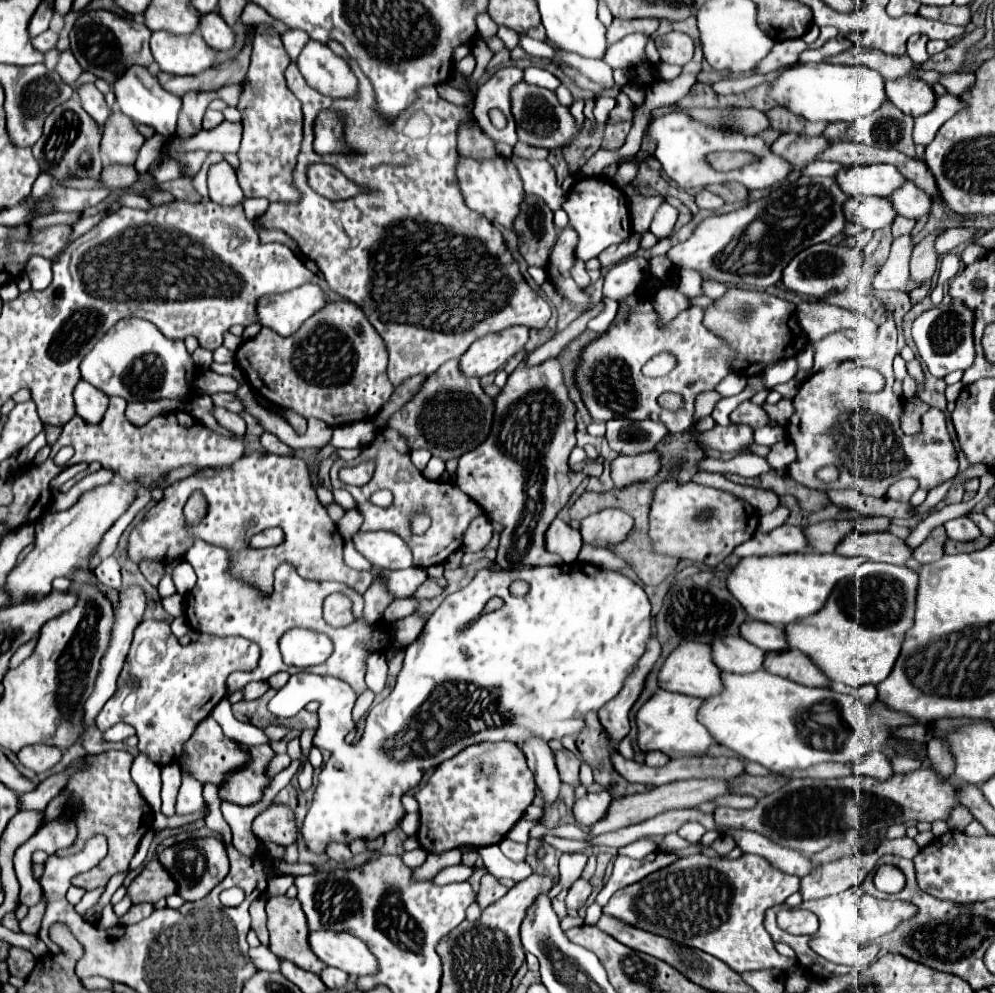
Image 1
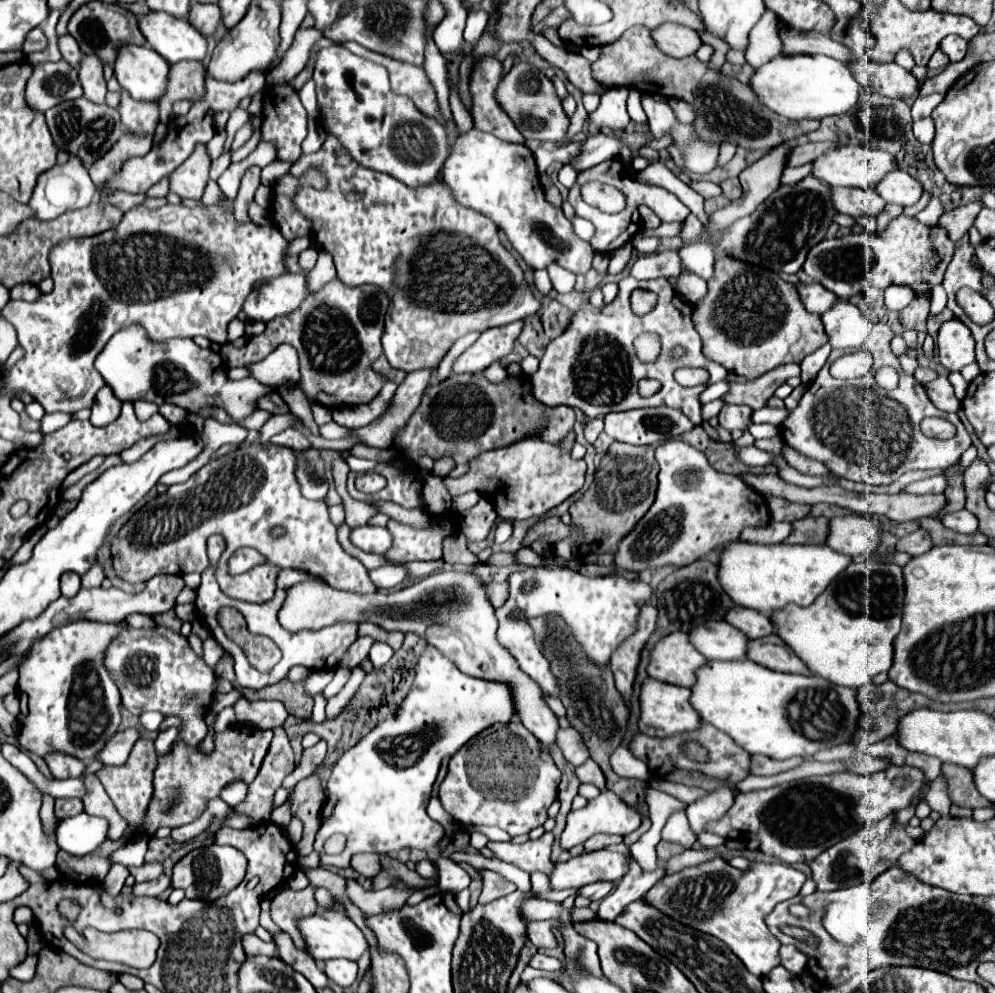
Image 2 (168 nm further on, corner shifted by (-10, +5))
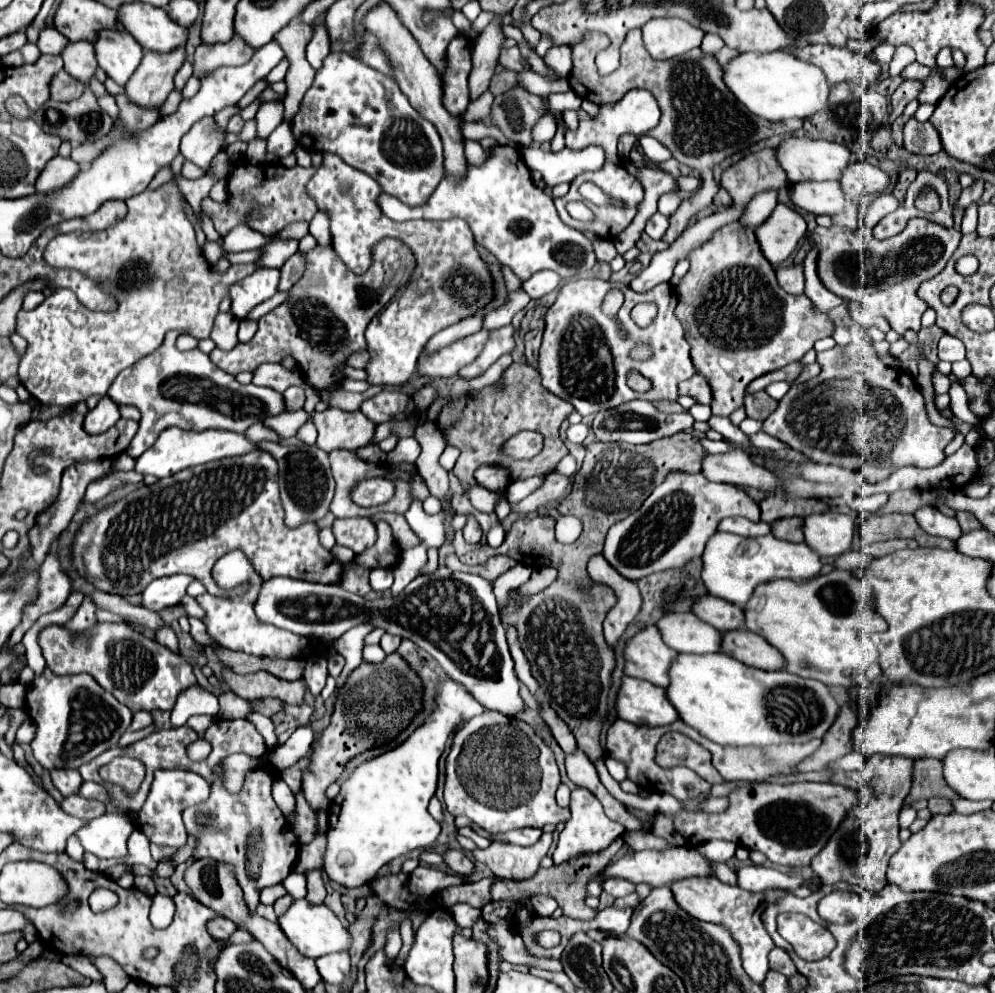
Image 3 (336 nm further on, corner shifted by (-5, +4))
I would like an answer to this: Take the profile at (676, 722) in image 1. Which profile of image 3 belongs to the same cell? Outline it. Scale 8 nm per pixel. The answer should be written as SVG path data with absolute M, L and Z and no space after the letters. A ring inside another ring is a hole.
M622 677L622 685L616 695L616 715L634 725L648 727L678 721L678 713L666 699L664 689L634 677Z

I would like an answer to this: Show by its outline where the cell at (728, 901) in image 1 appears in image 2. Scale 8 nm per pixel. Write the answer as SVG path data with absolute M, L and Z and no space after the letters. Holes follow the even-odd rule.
M715 858L661 878L653 890L641 896L641 900L649 906L657 906L665 916L689 928L719 938L751 974L765 976L781 964L781 944L769 932L765 916L775 908L775 904L797 896L805 880L807 876L801 870L783 862L751 862L749 870L737 870L727 860Z

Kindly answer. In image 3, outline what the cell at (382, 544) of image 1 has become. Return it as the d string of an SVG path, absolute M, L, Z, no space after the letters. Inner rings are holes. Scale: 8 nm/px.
M366 517L336 519L332 525L332 533L338 545L344 545L354 553L362 553L364 549L372 547L376 541L376 527Z

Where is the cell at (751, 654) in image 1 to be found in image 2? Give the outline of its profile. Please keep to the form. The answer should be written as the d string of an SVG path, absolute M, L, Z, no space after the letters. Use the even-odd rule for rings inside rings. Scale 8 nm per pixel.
M707 622L691 630L691 642L709 660L745 660L749 638L727 622Z

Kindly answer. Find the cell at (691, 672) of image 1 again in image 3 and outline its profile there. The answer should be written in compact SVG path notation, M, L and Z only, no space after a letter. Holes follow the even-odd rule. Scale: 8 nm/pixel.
M654 625L644 627L626 641L624 675L668 687L668 667L678 653L670 649Z

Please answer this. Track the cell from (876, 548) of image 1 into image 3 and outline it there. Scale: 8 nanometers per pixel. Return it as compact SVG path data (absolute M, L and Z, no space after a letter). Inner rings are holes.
M834 511L804 517L804 537L806 545L820 557L842 555L852 545L854 519Z

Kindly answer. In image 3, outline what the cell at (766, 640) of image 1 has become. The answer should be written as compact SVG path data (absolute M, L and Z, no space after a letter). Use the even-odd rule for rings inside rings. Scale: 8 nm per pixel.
M704 595L704 599L698 599L696 607L692 607L692 613L698 619L704 619L704 623L716 627L718 631L732 631L744 627L744 611L714 595Z

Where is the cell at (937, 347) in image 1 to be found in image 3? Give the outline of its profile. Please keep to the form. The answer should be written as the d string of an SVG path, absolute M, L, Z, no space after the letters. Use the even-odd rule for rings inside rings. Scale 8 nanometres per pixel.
M942 335L940 343L938 343L938 357L942 361L962 361L966 357L966 351L964 351L964 343L958 339L958 337L952 337L952 335Z

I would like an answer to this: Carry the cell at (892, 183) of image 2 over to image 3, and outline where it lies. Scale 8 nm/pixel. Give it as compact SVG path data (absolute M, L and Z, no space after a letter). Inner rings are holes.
M866 161L850 163L844 169L844 175L840 175L840 187L844 187L844 193L850 197L880 195L886 191L888 183L890 183L888 173Z

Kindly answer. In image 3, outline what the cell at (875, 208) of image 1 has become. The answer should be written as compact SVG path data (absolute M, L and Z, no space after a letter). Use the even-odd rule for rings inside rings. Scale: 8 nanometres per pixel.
M808 181L788 187L788 195L794 207L814 215L834 215L848 203L838 181Z

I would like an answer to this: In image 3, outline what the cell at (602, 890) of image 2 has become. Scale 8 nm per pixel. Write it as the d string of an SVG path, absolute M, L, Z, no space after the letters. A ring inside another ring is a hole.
M604 879L602 881L602 889L608 891L610 895L614 895L614 897L626 897L626 895L634 893L636 885L634 883L628 883L624 879Z

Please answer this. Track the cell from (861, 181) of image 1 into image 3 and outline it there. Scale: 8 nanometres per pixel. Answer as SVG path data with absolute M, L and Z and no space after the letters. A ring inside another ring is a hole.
M784 139L776 147L776 159L780 159L780 167L784 167L790 183L800 181L826 181L826 179L840 179L842 169L852 163L852 153L838 143L832 141L814 141L814 139Z

